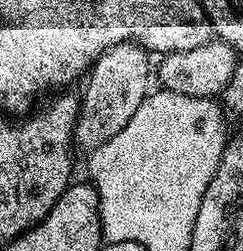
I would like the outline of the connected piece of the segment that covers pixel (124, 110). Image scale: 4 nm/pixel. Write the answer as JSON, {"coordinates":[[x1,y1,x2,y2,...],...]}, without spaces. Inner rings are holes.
{"coordinates":[[121,42,108,48,94,61,85,79,86,91,81,91,80,94,78,123,74,129,74,141,81,149,83,146,83,151,100,148,105,142,112,140,112,136,116,136,116,132,120,132,124,124,132,120,132,116,136,116,136,108,140,108,140,104,152,90,150,58,148,51,138,43]]}

